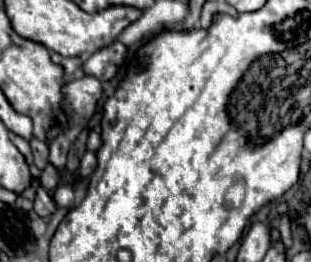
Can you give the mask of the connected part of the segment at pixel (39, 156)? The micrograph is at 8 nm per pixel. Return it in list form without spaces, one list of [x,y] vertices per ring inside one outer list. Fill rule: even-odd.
[[[32,139],[30,147],[32,147],[32,153],[34,153],[34,163],[42,171],[48,165],[48,145],[38,141],[38,139]]]

